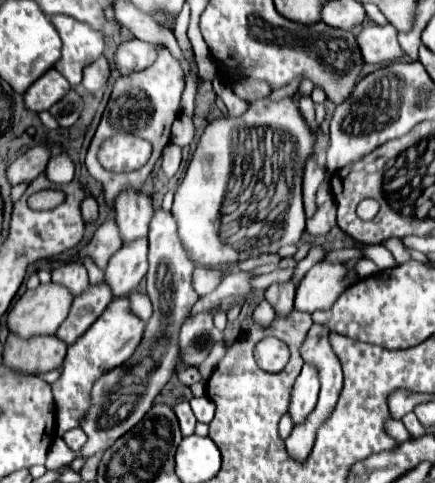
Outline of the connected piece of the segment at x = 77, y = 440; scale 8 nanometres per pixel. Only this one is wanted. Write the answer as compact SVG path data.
M74 428L74 430L64 434L64 442L70 446L70 450L78 452L86 444L86 434L84 434L82 428Z

